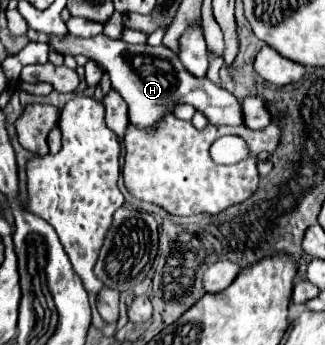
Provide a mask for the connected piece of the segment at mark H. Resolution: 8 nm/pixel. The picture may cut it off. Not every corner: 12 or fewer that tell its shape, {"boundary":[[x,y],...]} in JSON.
{"boundary":[[104,34],[54,50],[108,72],[128,118],[148,128],[178,102],[210,124],[244,126],[242,104],[188,74],[166,46]]}

